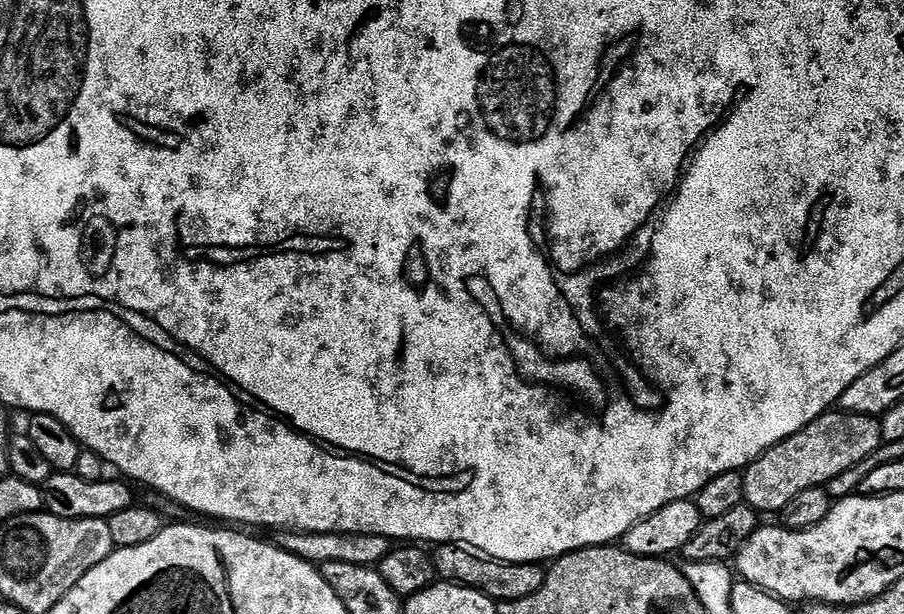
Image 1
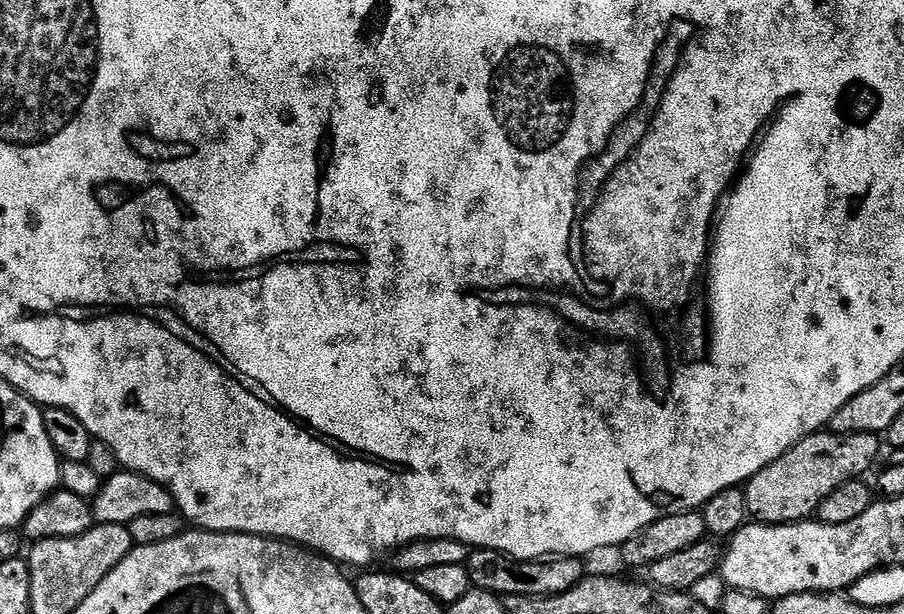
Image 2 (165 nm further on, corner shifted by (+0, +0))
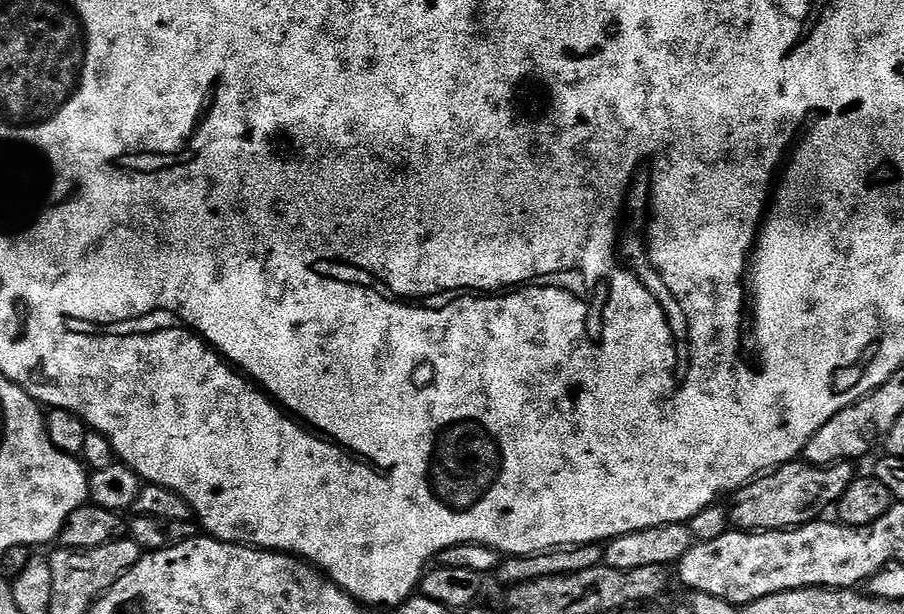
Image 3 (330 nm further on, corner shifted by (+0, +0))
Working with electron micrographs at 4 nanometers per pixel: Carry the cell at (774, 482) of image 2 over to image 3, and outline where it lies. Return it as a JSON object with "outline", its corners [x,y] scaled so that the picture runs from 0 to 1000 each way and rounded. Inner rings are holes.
{"outline":[[[877,752],[842,774],[826,792],[809,803],[810,821],[804,822],[805,850],[811,862],[821,866],[833,863],[871,863],[904,845],[906,827],[924,822],[925,813],[939,795],[945,780],[944,757],[935,752],[916,762],[903,762],[898,756]]]}

